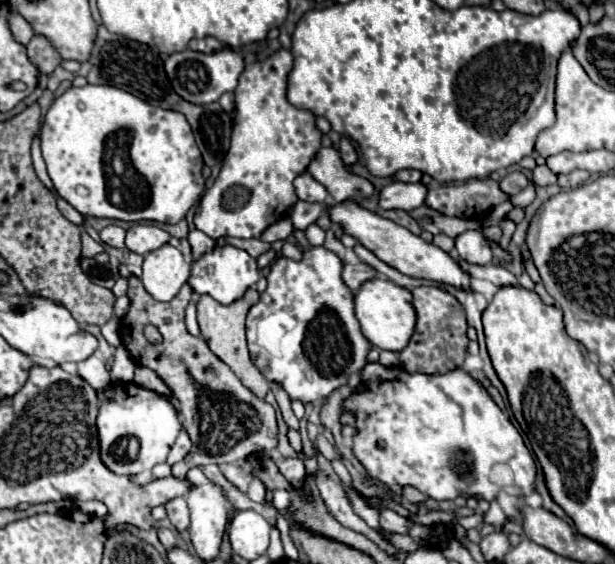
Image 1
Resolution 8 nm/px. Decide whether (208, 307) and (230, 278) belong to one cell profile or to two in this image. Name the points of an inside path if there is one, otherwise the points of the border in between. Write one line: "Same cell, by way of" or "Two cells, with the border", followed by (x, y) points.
Two cells, with the border (197, 296), (211, 295), (219, 303), (231, 305), (237, 299), (244, 297), (245, 293), (252, 286), (256, 286)

